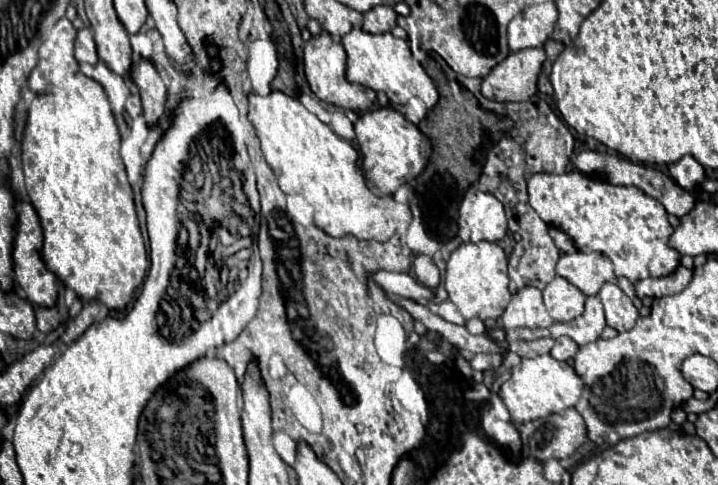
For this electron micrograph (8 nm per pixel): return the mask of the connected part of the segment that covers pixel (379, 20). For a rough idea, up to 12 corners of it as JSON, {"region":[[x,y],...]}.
{"region":[[375,6],[363,14],[363,30],[391,32],[395,16],[391,6]]}

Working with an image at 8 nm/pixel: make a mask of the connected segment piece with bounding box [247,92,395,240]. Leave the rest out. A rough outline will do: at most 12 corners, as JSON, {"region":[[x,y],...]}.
{"region":[[249,94],[283,194],[329,236],[387,240],[359,154],[297,98]]}

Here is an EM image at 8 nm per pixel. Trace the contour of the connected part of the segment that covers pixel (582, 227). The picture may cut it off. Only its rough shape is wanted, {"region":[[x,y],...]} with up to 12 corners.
{"region":[[577,170],[533,174],[529,206],[629,282],[679,266],[665,208]]}

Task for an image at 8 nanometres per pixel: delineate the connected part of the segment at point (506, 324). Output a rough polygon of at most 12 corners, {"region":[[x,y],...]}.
{"region":[[517,290],[501,316],[505,332],[549,328],[541,290]]}

